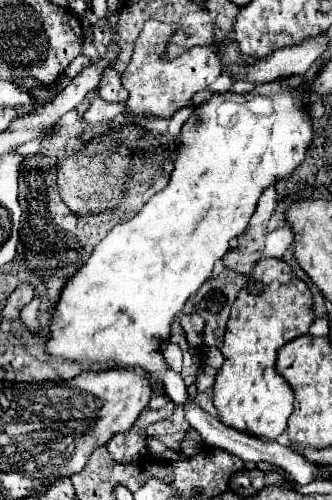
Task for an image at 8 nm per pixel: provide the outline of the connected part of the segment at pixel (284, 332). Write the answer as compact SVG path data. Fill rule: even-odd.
M260 258L252 270L252 280L262 282L264 290L260 296L252 296L242 288L232 304L224 342L220 346L224 364L212 386L212 402L222 424L262 440L276 440L286 430L294 402L288 382L274 370L276 352L286 342L308 332L314 320L312 294L292 268L278 258Z

